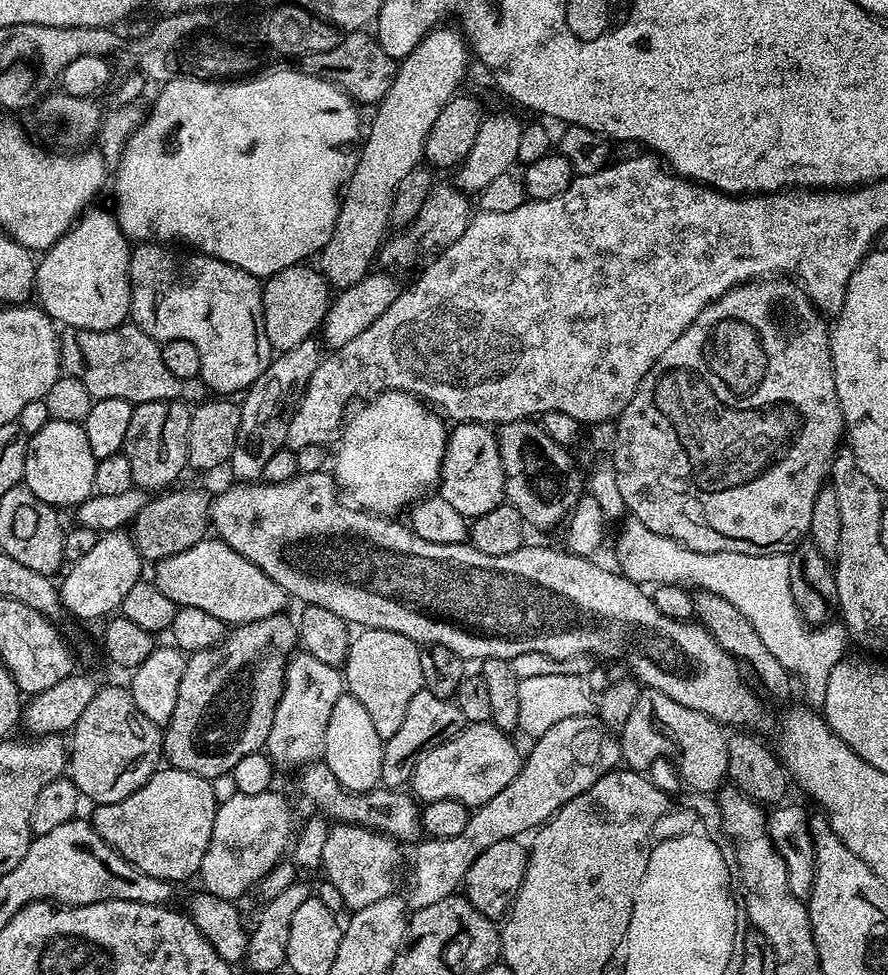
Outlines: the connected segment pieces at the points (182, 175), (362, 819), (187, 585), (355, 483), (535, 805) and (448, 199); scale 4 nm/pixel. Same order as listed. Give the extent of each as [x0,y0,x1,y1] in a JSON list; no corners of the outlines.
[[114,70,362,278],[298,760,419,842],[154,538,290,626],[334,392,449,517],[406,714,622,909],[378,183,474,269]]

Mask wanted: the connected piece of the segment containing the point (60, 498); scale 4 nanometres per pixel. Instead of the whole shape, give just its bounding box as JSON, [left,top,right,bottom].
[23,419,96,510]

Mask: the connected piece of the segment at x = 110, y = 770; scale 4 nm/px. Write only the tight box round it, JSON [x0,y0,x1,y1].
[68,686,163,805]

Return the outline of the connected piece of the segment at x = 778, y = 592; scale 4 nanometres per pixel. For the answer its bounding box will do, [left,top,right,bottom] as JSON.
[616,518,850,705]

